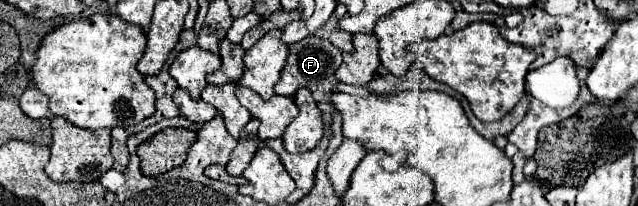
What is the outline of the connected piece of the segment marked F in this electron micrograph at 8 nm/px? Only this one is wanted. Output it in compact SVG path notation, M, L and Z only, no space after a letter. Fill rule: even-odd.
M309 35L303 41L289 45L289 59L285 69L281 71L279 83L275 85L275 93L293 97L299 87L307 87L317 103L325 101L329 95L333 95L333 89L339 83L335 79L335 71L341 67L341 55L343 53L331 41L323 41L315 35Z

